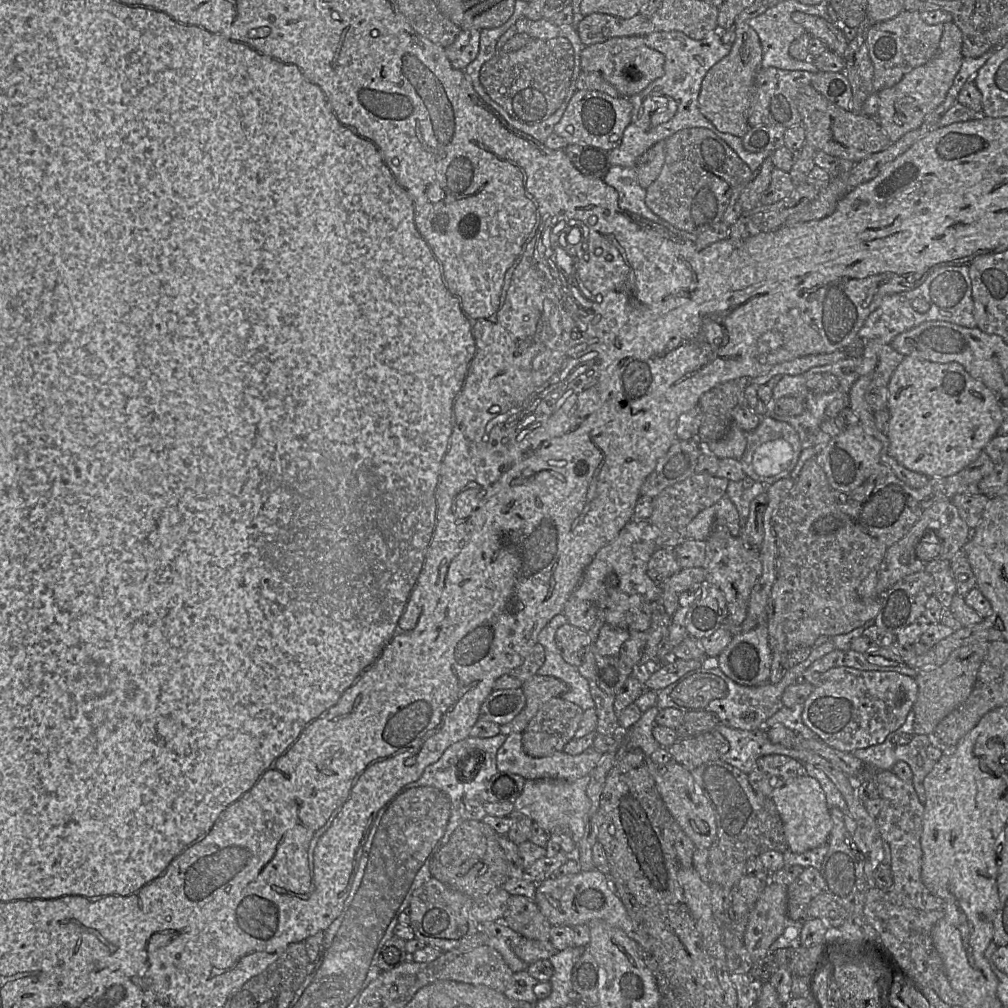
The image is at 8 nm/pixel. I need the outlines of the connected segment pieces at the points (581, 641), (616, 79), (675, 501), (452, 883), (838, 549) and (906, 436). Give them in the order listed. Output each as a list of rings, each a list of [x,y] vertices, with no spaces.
[[[570,623],[557,629],[555,641],[563,659],[577,668],[582,664],[583,656],[592,644],[587,631]]]
[[[642,36],[614,37],[605,42],[585,46],[580,55],[581,70],[599,72],[613,85],[621,97],[630,98],[664,74],[665,57],[649,48]]]
[[[694,473],[686,480],[664,489],[653,499],[653,512],[649,519],[657,532],[658,548],[675,548],[684,543],[687,525],[703,510],[724,497],[729,480],[709,474]]]
[[[464,820],[454,831],[448,843],[439,849],[431,859],[430,873],[444,885],[451,887],[473,900],[487,895],[494,888],[501,888],[508,879],[508,862],[499,843],[499,835],[484,821]]]
[[[812,458],[804,464],[793,488],[773,512],[772,524],[776,534],[777,545],[776,580],[773,584],[767,606],[768,640],[773,653],[790,653],[802,647],[813,647],[815,641],[821,636],[832,638],[849,633],[858,627],[864,626],[868,621],[874,621],[880,610],[880,597],[872,600],[862,600],[858,596],[857,589],[871,571],[879,569],[882,566],[888,547],[867,534],[848,515],[840,511],[837,506],[837,493],[841,492],[837,492],[830,487],[824,470],[816,462],[816,459]]]
[[[905,356],[887,387],[890,413],[886,435],[889,440],[888,454],[900,465],[929,478],[954,475],[974,462],[997,435],[1006,417],[1007,411],[998,396],[956,362],[936,363],[916,356]]]

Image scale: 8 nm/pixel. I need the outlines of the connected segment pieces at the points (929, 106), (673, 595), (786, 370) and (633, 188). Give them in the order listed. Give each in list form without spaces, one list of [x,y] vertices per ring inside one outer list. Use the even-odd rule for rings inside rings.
[[[953,21],[944,23],[942,37],[935,56],[926,64],[906,74],[894,86],[877,93],[879,98],[877,120],[892,143],[920,127],[925,117],[945,100],[964,59],[961,51],[961,30]]]
[[[703,567],[685,568],[674,574],[662,585],[660,602],[666,615],[671,618],[680,607],[680,595],[694,586],[706,585]]]
[[[835,351],[829,354],[808,355],[794,360],[786,361],[774,366],[766,374],[750,379],[749,383],[761,386],[766,384],[776,375],[801,375],[816,366],[824,366],[833,364],[839,360],[845,359],[848,356],[844,351]]]
[[[611,166],[603,181],[618,192],[621,209],[662,225],[669,224],[647,206],[646,189],[638,182],[636,168]]]

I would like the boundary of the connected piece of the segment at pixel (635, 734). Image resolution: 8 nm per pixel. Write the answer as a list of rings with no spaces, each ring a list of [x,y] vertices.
[[[656,705],[642,713],[640,720],[627,730],[627,751],[641,749],[645,756],[650,756],[660,744],[653,737],[656,716],[661,709]]]

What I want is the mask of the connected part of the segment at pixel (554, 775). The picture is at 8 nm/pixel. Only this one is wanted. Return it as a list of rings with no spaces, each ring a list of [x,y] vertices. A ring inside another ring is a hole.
[[[513,733],[507,736],[506,741],[498,750],[497,767],[500,772],[518,774],[526,780],[576,780],[589,775],[603,757],[603,753],[598,752],[594,747],[590,747],[578,755],[570,755],[565,751],[559,751],[551,756],[535,758],[525,753],[522,745],[522,733]]]

